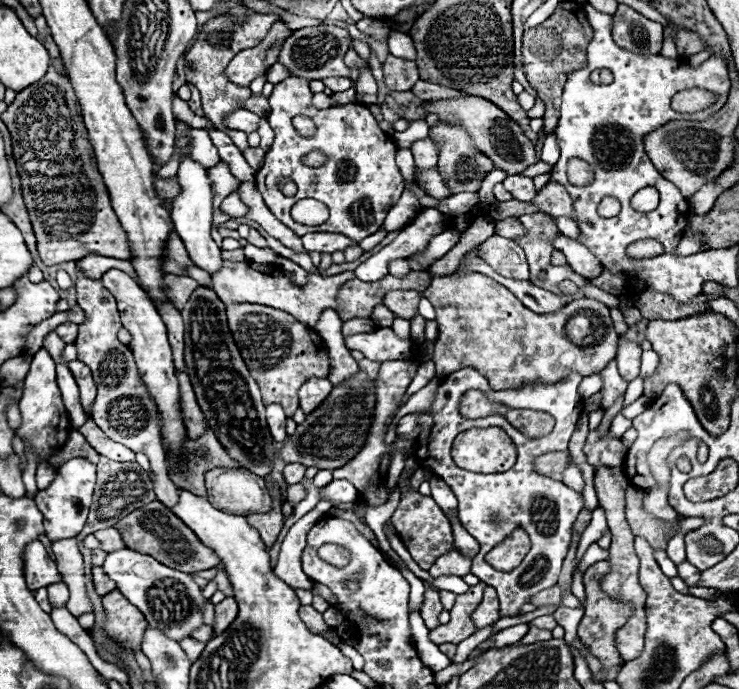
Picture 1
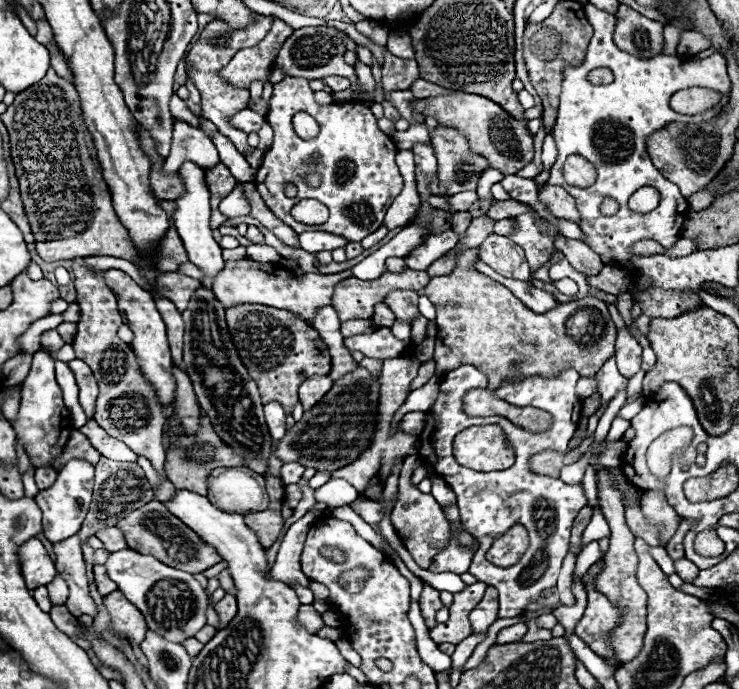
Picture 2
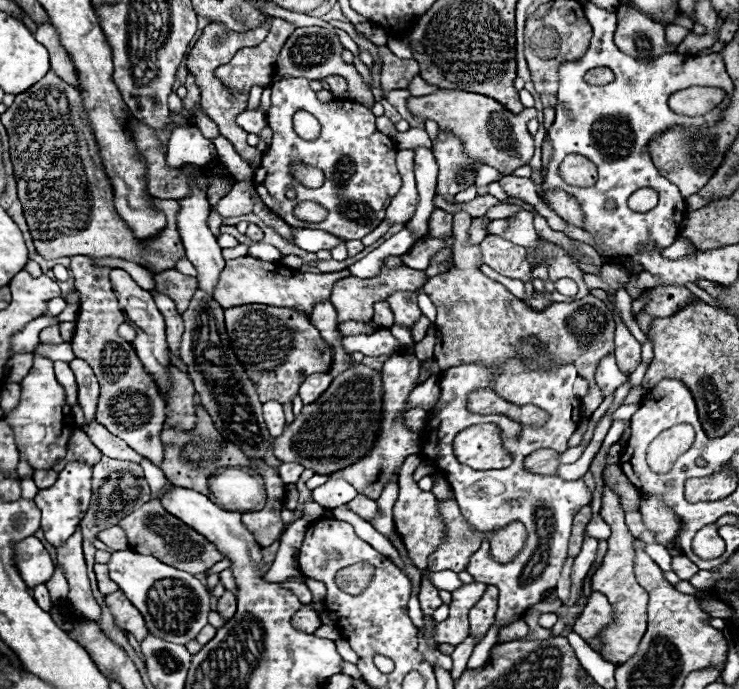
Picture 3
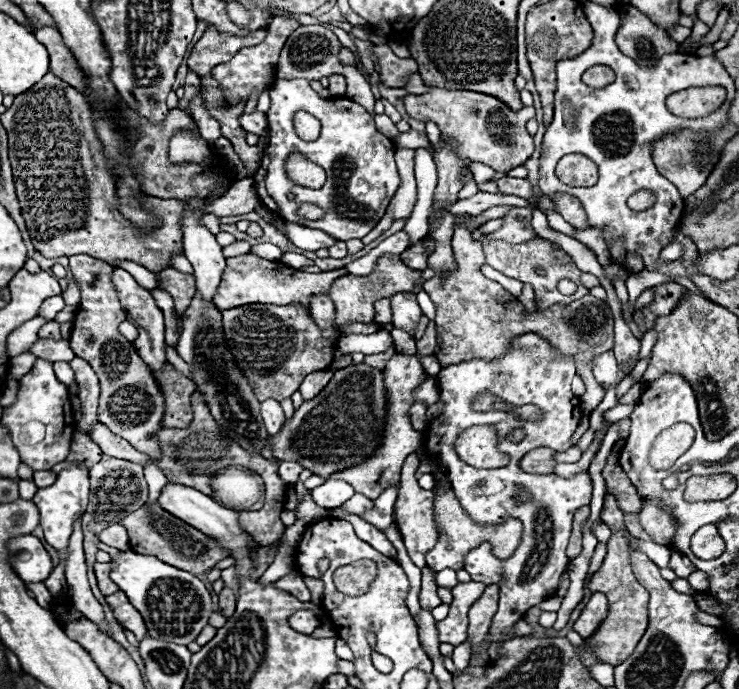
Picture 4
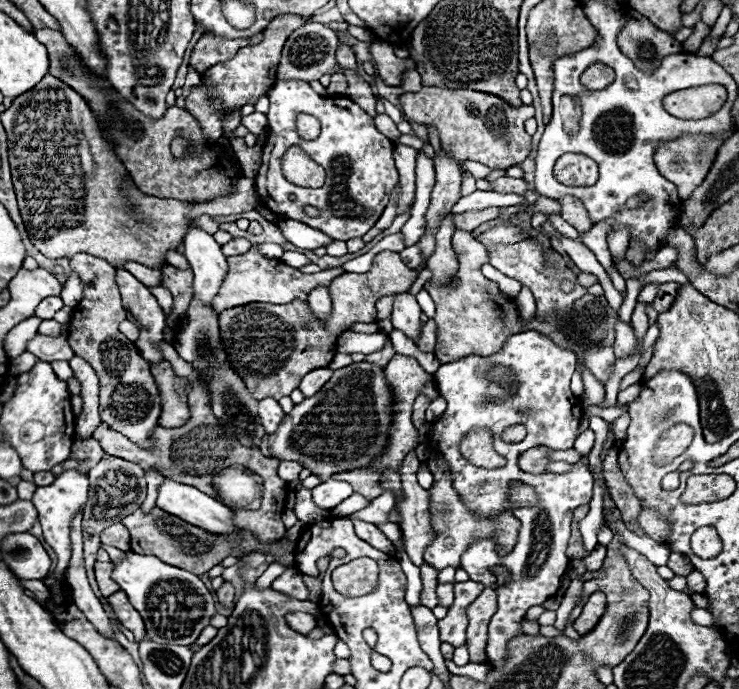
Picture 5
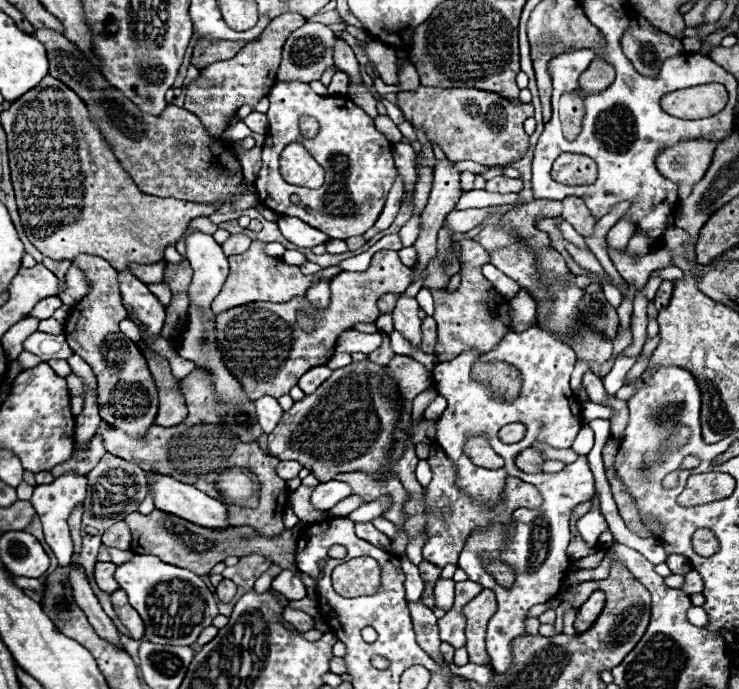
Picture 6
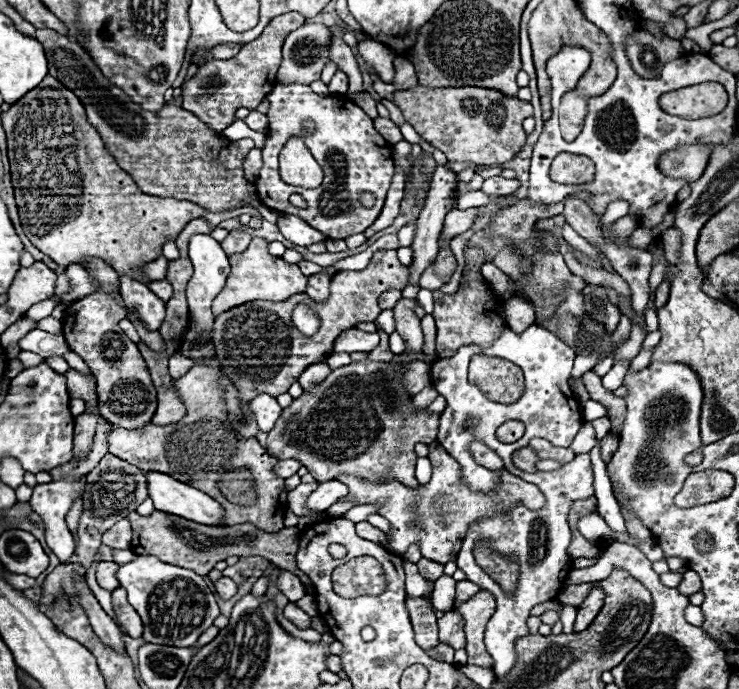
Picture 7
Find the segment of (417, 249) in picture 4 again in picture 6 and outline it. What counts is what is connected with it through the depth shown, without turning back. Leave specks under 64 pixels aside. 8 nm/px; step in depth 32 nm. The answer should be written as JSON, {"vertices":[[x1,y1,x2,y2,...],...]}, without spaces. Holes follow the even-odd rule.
{"vertices":[[410,246,410,248,402,248,398,254,400,254,402,264,406,264,406,266,410,266,410,268,414,268,414,266,418,264,418,252,416,252,414,246]]}

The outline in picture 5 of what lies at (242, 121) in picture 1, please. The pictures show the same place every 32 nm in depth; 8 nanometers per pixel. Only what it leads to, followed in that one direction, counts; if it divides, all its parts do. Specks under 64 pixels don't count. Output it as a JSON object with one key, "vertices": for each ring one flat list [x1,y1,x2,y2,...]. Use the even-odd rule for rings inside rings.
{"vertices":[[252,112,248,116,242,116,242,126,246,126,248,132,252,132,256,136,262,136,266,132,266,124,268,124,268,120,266,120,266,114,262,114,262,112]]}

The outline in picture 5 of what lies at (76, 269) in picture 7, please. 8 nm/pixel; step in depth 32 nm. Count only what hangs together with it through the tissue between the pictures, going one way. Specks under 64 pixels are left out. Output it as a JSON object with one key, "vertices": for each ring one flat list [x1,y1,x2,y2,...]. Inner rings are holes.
{"vertices":[[70,272,68,282,66,282,66,286,64,286,60,296,62,296,64,304,68,304,68,306,76,306,80,302,80,298,82,298,82,282,74,272]]}

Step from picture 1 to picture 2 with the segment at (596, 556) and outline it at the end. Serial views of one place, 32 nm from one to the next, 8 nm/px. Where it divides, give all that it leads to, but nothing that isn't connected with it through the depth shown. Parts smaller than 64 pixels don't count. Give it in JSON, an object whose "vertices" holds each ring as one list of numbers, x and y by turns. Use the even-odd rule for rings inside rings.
{"vertices":[[590,542,590,544,586,544,586,548,578,554,576,568,574,568,574,576,582,578,582,576,586,574,586,570,588,570,592,564,596,564,598,560,602,560,602,558,604,558,604,552,600,552,598,542]]}

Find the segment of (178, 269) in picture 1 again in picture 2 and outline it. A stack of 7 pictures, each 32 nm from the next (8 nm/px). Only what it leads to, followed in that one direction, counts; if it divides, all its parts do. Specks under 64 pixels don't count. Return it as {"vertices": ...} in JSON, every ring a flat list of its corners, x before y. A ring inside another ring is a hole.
{"vertices":[[174,226,166,232,166,238,160,242,158,254,154,256,156,260,156,268,160,272,178,272,180,264,188,262,188,254,184,250,184,244,178,236,178,232,174,230]]}

